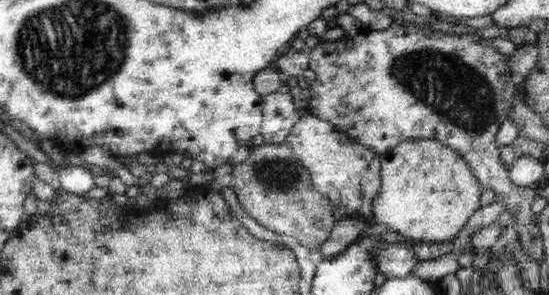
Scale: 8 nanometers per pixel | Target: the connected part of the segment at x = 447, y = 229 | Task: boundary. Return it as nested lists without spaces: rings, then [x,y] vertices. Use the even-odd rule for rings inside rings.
[[[414,139],[381,155],[381,186],[373,201],[374,224],[384,224],[411,241],[453,241],[478,209],[482,185],[466,159],[436,139]]]

